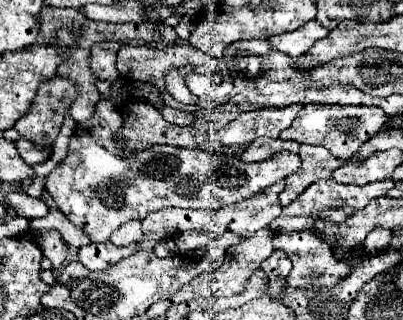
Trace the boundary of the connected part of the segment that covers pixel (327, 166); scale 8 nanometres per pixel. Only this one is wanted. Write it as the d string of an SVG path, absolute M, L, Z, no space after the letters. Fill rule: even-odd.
M301 145L301 167L285 179L285 191L279 195L281 205L289 205L297 199L311 183L319 179L331 179L331 173L343 167L341 159L335 159L325 147Z

